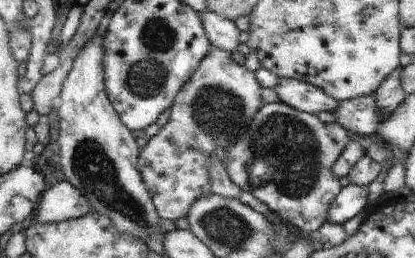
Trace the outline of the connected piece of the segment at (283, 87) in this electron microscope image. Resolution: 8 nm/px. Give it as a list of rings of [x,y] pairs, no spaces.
[[[279,77],[279,83],[274,87],[278,102],[286,103],[296,110],[318,114],[318,112],[333,112],[339,102],[326,94],[316,85],[290,77]]]

